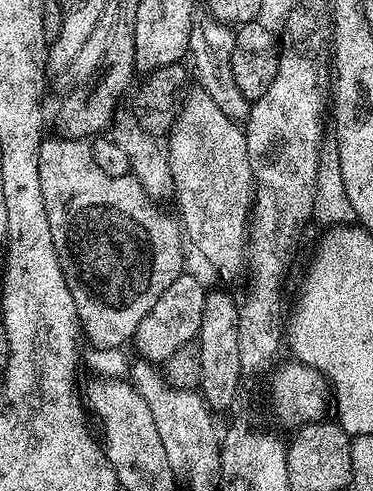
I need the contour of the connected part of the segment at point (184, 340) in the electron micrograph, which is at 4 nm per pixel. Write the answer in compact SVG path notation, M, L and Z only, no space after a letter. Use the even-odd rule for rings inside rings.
M190 271L177 277L172 287L168 287L168 291L156 299L156 307L152 307L152 311L140 319L140 327L132 338L132 345L138 348L137 356L151 363L164 363L175 351L180 351L180 347L191 344L200 331L207 292L207 286L202 286Z

